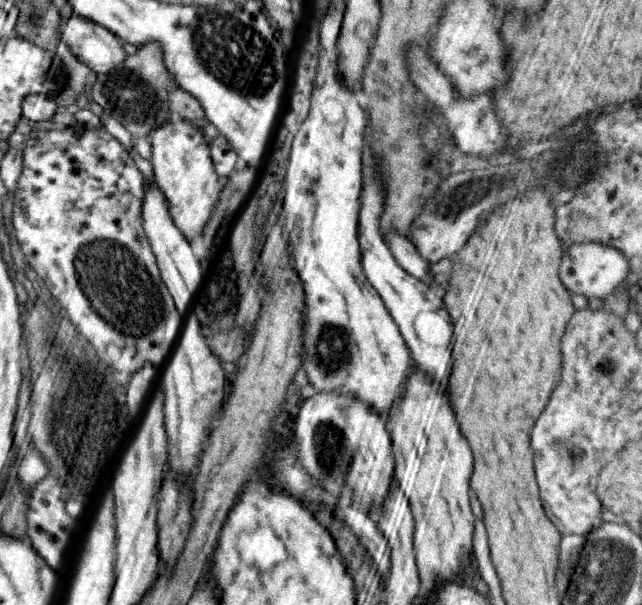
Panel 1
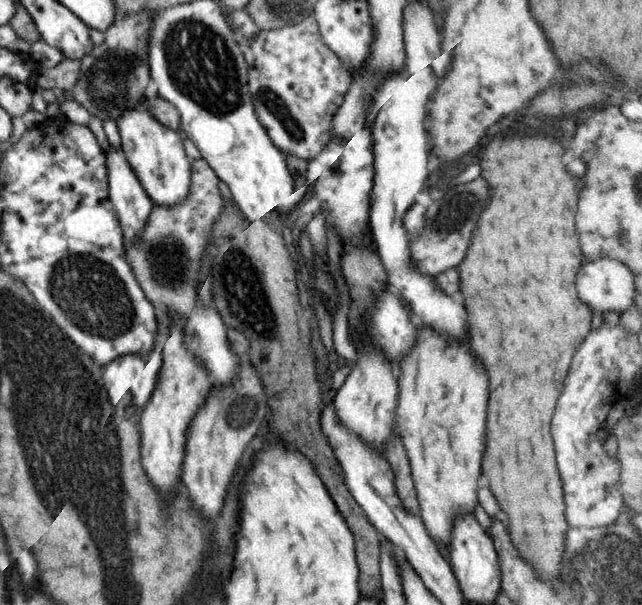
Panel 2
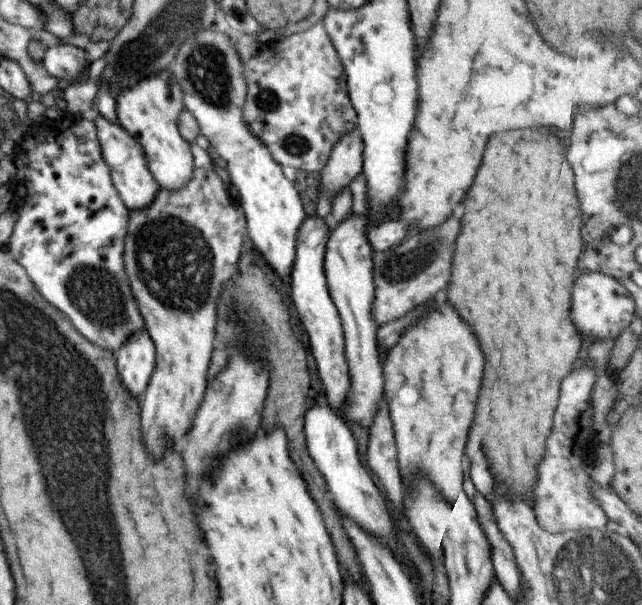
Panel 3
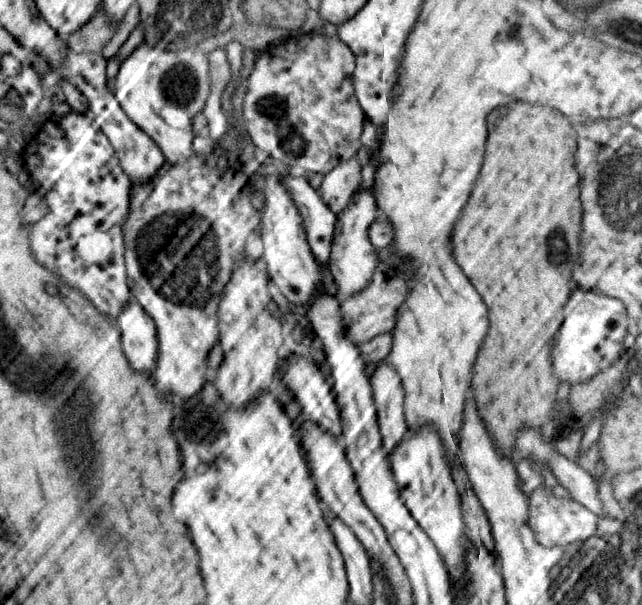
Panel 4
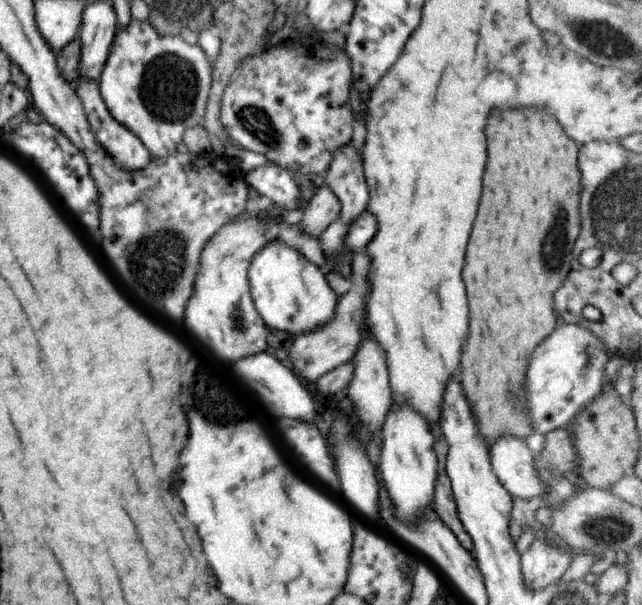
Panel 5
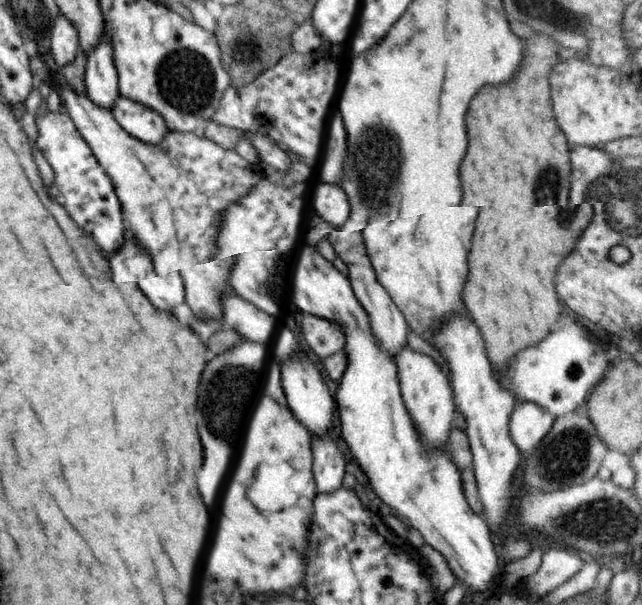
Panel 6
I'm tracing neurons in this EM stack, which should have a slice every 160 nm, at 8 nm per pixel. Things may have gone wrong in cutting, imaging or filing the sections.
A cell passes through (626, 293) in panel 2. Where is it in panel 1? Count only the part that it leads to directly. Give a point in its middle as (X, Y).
(597, 272)

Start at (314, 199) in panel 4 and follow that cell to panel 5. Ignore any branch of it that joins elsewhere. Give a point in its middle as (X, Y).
(271, 180)

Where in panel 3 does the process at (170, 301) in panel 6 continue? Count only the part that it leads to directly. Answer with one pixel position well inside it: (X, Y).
(136, 361)

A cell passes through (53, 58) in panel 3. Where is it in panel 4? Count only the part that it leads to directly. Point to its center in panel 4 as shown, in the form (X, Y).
(142, 159)

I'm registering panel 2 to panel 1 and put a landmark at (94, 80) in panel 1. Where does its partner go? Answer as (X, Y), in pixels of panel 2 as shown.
(69, 77)

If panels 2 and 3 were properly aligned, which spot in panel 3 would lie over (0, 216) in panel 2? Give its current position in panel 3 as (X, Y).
(4, 220)

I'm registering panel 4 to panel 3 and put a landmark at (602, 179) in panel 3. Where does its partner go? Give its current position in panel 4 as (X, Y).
(597, 182)

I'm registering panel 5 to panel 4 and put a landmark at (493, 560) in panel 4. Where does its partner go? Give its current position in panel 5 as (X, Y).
(479, 587)

